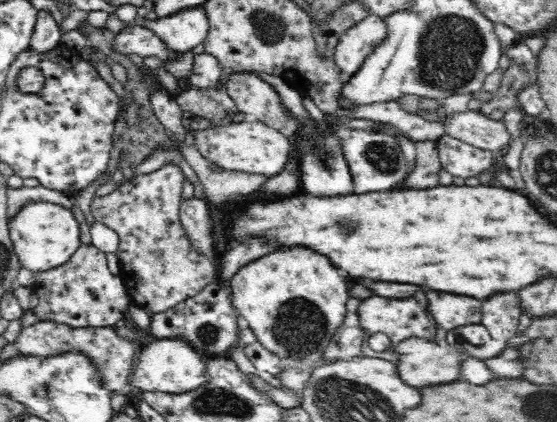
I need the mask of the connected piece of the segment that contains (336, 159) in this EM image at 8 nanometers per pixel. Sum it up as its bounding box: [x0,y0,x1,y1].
[252,73,354,196]

